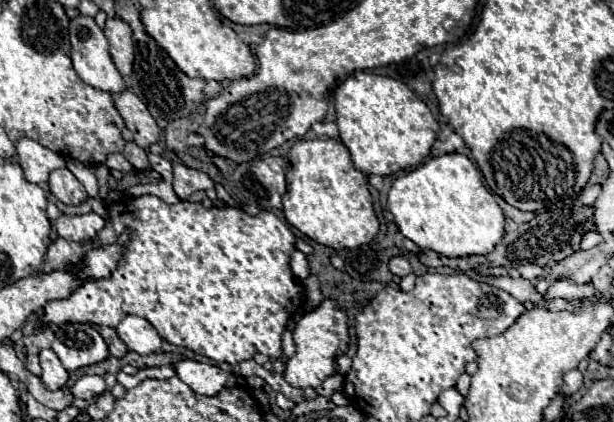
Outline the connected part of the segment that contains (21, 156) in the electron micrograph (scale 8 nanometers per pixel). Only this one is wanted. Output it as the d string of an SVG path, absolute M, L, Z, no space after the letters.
M21 139L17 145L17 159L23 167L25 179L31 183L45 183L53 169L65 167L65 157L43 147L37 141Z

